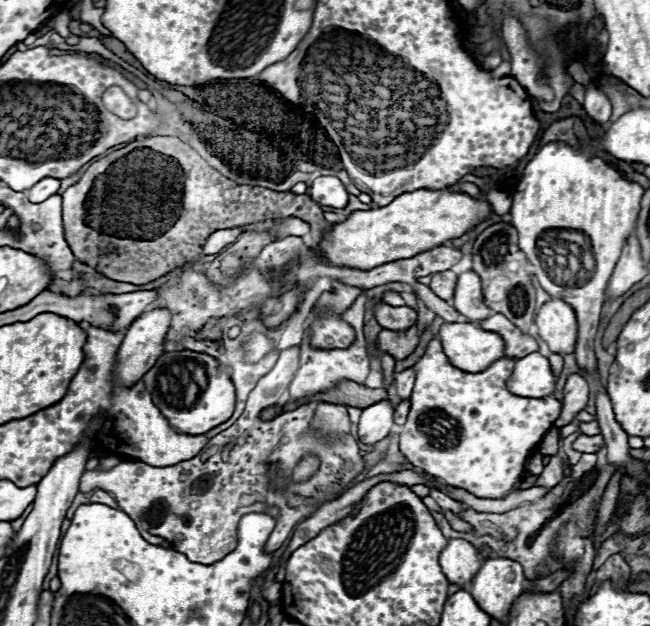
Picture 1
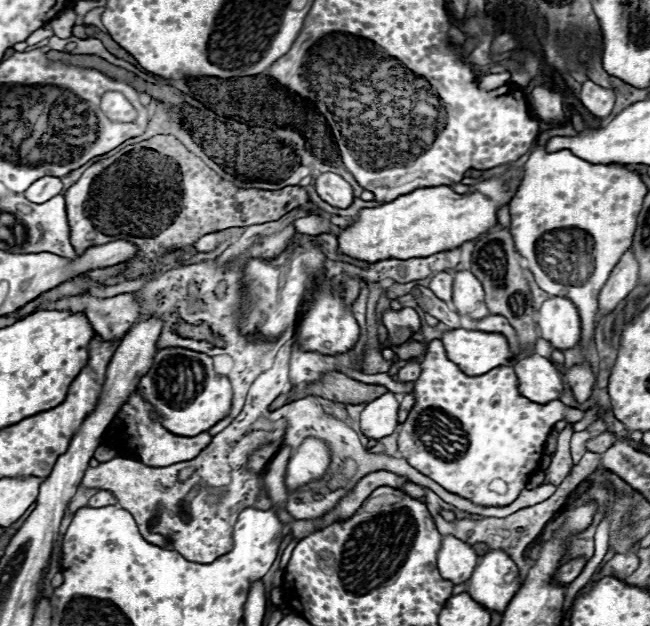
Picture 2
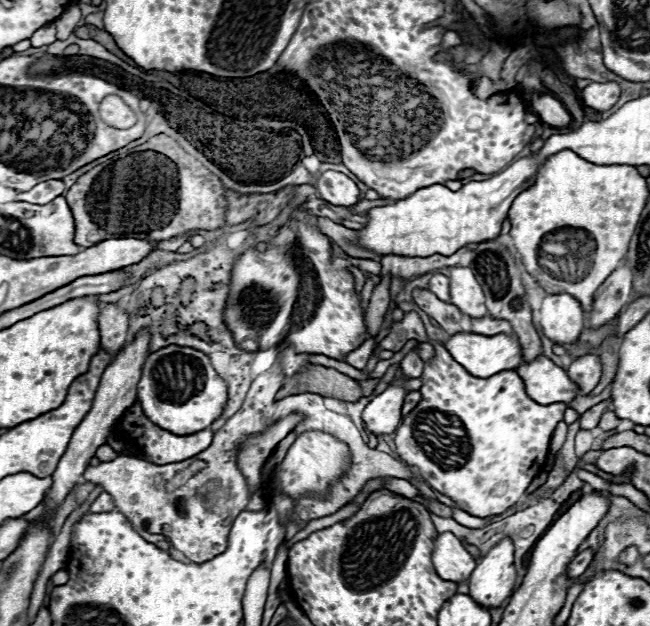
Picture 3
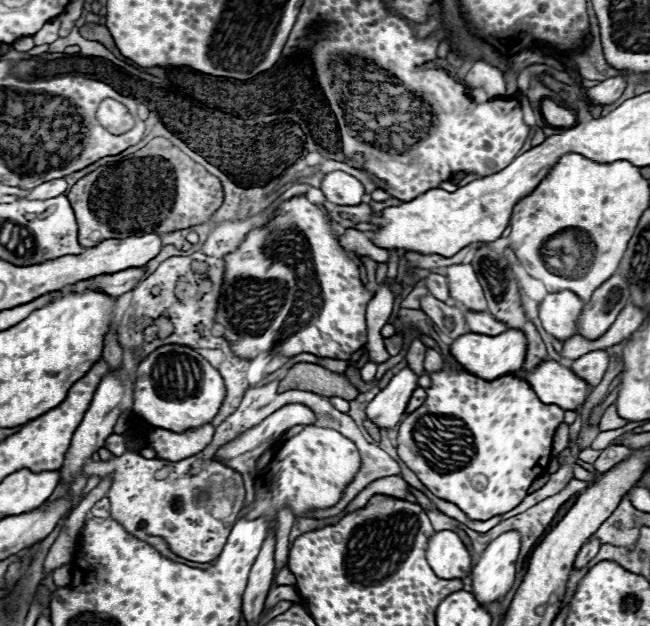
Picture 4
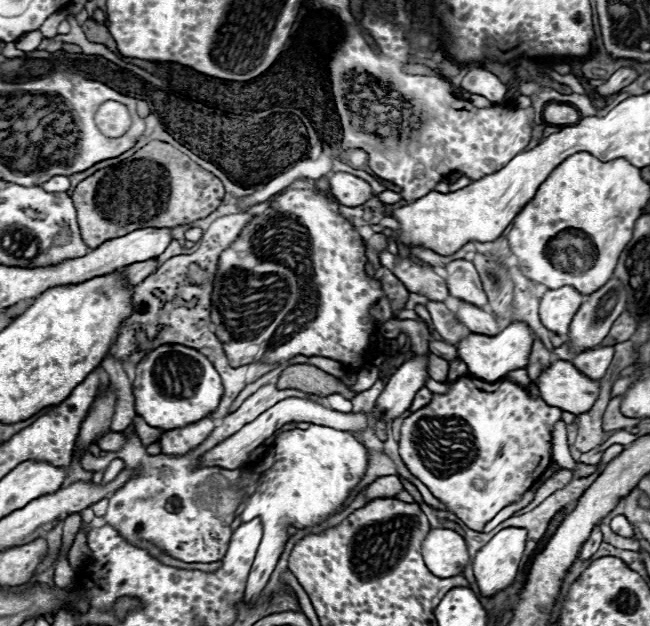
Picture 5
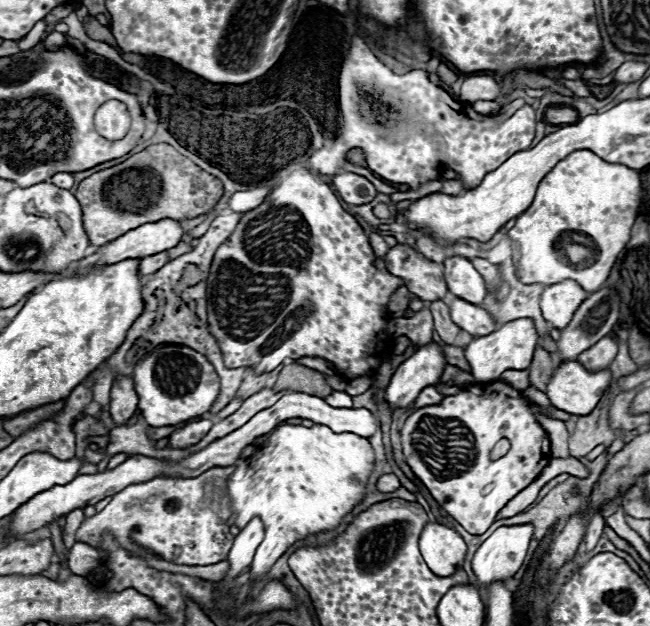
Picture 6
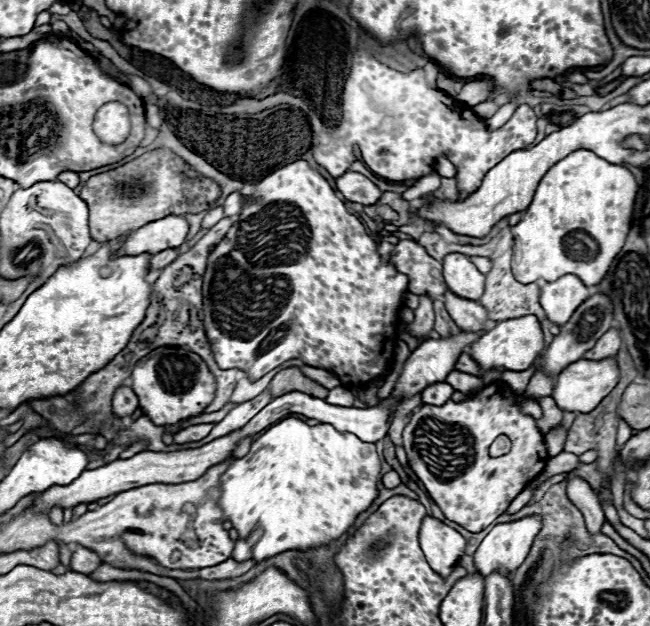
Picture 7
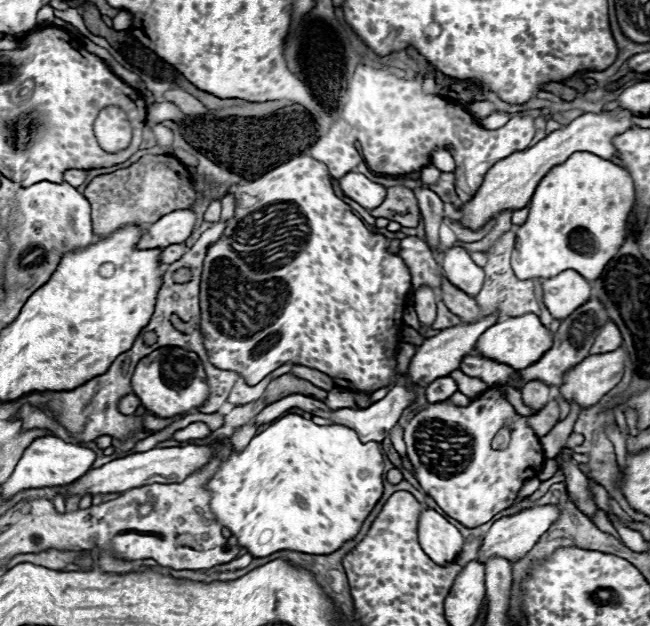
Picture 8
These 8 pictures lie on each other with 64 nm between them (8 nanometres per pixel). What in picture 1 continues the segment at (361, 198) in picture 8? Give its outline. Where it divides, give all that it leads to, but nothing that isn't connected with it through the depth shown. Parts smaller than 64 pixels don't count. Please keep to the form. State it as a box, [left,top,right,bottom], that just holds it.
[308,176,350,208]

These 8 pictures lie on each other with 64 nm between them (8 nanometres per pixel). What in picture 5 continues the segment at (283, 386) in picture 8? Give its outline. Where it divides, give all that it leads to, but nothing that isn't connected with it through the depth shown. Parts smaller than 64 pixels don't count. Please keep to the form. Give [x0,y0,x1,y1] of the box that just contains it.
[276,364,354,400]

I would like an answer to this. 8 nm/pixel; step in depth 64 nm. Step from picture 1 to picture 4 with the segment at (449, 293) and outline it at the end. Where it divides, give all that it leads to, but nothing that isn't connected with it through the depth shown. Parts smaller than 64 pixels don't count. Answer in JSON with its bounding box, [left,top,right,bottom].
[424,274,448,302]

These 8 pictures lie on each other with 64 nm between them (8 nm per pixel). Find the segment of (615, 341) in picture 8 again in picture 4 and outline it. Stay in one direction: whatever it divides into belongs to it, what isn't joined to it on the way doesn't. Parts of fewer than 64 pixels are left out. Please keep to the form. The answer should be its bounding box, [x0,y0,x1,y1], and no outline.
[570,350,608,386]

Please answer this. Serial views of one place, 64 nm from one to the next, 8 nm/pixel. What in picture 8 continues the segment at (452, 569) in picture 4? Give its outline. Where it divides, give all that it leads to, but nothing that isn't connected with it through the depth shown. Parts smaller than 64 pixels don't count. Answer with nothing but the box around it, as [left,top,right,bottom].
[418,508,464,564]

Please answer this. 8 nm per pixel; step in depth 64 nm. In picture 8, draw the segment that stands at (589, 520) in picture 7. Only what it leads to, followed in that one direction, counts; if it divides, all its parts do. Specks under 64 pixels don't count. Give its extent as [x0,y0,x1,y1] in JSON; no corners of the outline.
[560,460,596,516]

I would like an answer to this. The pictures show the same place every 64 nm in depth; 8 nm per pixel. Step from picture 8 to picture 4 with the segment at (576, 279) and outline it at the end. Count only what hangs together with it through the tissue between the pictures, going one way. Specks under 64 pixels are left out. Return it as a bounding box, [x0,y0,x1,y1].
[540,290,584,340]

